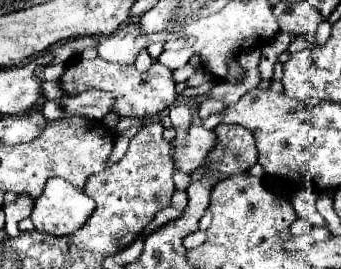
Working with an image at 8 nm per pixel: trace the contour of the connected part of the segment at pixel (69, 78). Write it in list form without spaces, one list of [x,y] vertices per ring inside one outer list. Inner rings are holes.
[[[92,58],[92,60],[78,60],[76,64],[72,64],[70,68],[64,70],[62,78],[60,78],[60,86],[66,94],[80,94],[84,90],[90,88],[98,88],[98,90],[108,90],[116,94],[116,104],[114,104],[114,112],[120,116],[154,116],[162,110],[166,110],[168,106],[172,106],[178,98],[176,94],[176,84],[172,78],[172,70],[162,66],[160,62],[156,62],[148,72],[138,72],[132,64],[128,66],[120,66],[120,64],[112,64],[106,62],[102,58]]]

